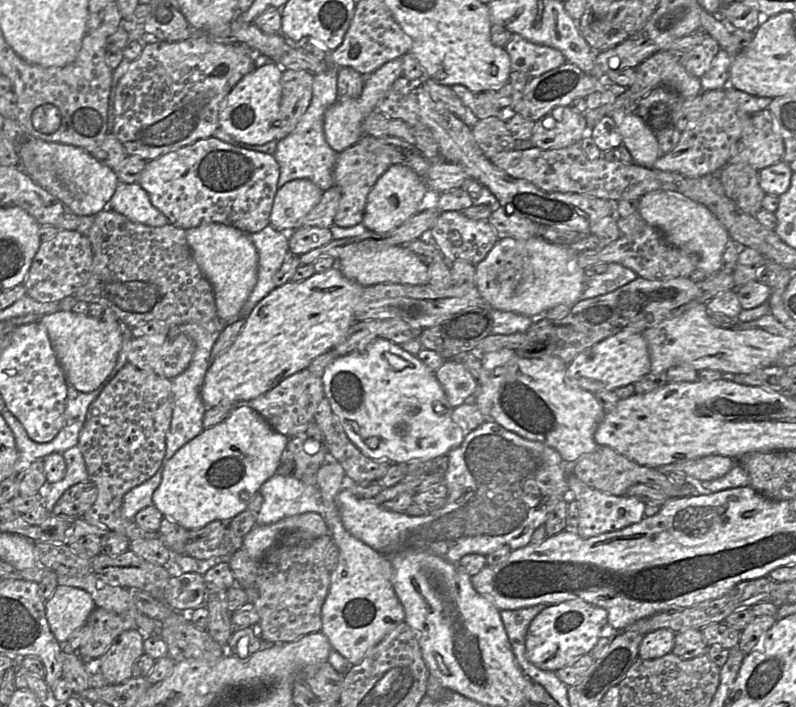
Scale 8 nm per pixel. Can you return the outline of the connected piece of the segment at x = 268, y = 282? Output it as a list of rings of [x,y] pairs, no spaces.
[[[268,225],[249,237],[258,253],[258,280],[241,310],[242,318],[247,318],[254,306],[276,288],[275,275],[285,259],[292,255],[289,250],[288,232],[278,232]]]

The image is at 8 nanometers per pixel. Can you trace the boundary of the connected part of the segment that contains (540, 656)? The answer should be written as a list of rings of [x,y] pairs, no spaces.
[[[572,600],[546,606],[530,623],[525,639],[525,656],[536,667],[556,672],[575,663],[594,648],[607,628],[604,608]]]

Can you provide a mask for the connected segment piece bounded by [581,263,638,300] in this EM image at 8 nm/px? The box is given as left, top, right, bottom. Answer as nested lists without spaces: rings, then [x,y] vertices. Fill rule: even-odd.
[[[608,263],[604,273],[586,275],[585,288],[581,300],[594,298],[613,292],[637,278],[637,274],[620,264]]]

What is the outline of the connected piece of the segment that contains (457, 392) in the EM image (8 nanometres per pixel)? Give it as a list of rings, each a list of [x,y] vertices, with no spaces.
[[[454,359],[445,360],[435,376],[453,409],[471,401],[477,389],[477,380],[462,363]]]

